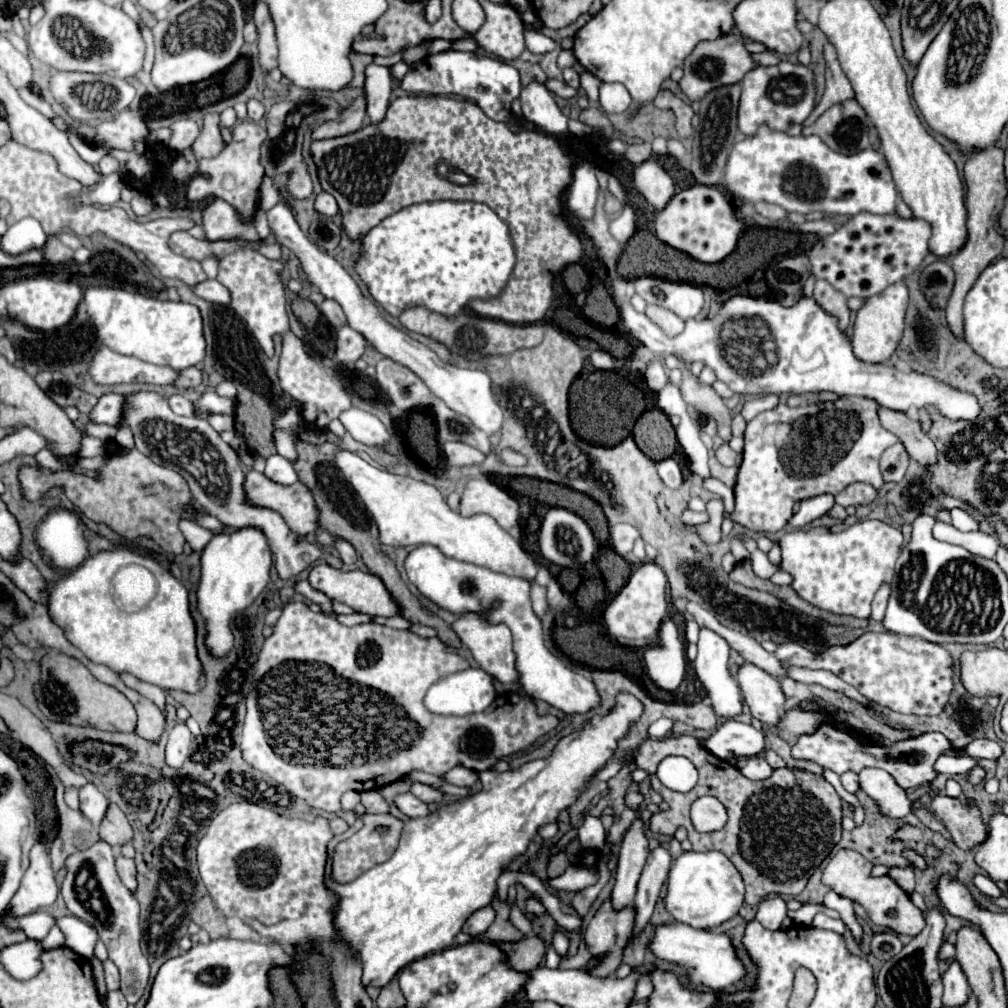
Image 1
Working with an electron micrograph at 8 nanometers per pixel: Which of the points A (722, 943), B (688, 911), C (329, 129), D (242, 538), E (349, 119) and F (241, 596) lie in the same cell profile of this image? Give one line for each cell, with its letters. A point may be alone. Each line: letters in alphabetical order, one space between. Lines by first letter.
A
B
C E
D F

